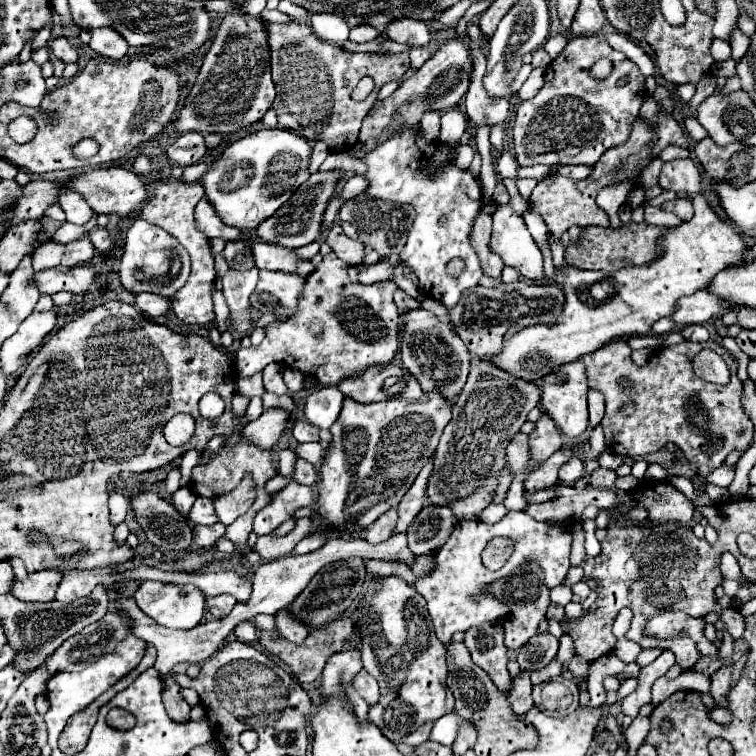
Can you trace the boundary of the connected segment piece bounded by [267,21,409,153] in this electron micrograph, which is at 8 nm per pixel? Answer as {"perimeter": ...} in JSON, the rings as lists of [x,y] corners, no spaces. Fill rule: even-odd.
{"perimeter":[[[297,21],[283,23],[283,25],[279,25],[279,23],[269,23],[269,27],[267,27],[267,39],[269,39],[269,51],[271,51],[271,73],[273,73],[273,81],[275,81],[275,89],[277,89],[277,97],[275,97],[273,109],[275,109],[275,113],[277,113],[279,127],[283,127],[283,129],[293,129],[297,135],[305,137],[307,141],[325,141],[325,143],[327,143],[327,147],[329,147],[331,151],[339,151],[339,153],[341,153],[341,151],[349,151],[349,149],[353,149],[353,145],[357,143],[357,135],[359,135],[359,129],[361,129],[361,121],[363,121],[363,117],[369,113],[369,109],[373,107],[373,103],[375,103],[375,99],[377,99],[379,89],[381,89],[385,83],[389,83],[389,81],[401,79],[401,77],[407,73],[407,69],[409,69],[409,51],[403,51],[403,53],[399,53],[399,55],[349,53],[349,51],[345,51],[341,45],[329,45],[327,41],[321,41],[315,33],[311,33],[311,27],[309,27],[309,25],[305,25],[305,23],[297,23]],[[365,75],[369,75],[369,77],[373,77],[373,79],[375,79],[375,91],[373,91],[373,93],[371,93],[365,101],[357,103],[357,101],[353,101],[353,99],[351,99],[351,91],[355,89],[355,85],[357,85],[357,83],[359,83]]]}

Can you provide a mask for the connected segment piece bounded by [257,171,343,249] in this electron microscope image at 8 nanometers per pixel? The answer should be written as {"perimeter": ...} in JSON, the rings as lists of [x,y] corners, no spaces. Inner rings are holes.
{"perimeter":[[[317,171],[313,173],[295,193],[293,197],[281,207],[277,209],[277,213],[273,217],[269,217],[267,221],[263,221],[263,225],[257,227],[257,237],[261,241],[273,243],[273,245],[281,245],[281,247],[303,247],[309,245],[313,241],[317,241],[321,237],[321,225],[323,225],[323,213],[327,209],[329,199],[335,193],[337,181],[341,179],[341,171]]]}

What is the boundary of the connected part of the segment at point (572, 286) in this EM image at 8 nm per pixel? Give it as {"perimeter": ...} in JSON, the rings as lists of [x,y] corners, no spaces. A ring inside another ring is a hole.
{"perimeter":[[[695,195],[695,215],[693,215],[693,219],[687,221],[687,223],[683,223],[683,225],[679,225],[679,227],[669,229],[669,231],[661,237],[659,245],[665,249],[665,253],[663,253],[657,261],[653,261],[653,263],[649,263],[649,265],[645,265],[645,267],[625,267],[625,269],[619,269],[619,271],[611,271],[609,275],[607,275],[607,273],[601,273],[601,271],[583,271],[583,269],[575,269],[575,267],[569,267],[569,265],[565,265],[565,267],[561,267],[561,269],[555,267],[555,277],[553,277],[553,279],[555,279],[557,285],[561,283],[563,293],[565,293],[565,307],[563,307],[563,313],[557,317],[557,321],[551,323],[551,325],[533,325],[533,327],[529,327],[529,329],[521,329],[521,331],[515,333],[509,341],[503,343],[501,353],[497,353],[497,355],[493,355],[493,357],[485,357],[485,359],[491,361],[493,365],[497,365],[499,369],[505,369],[505,371],[507,371],[509,375],[513,375],[513,377],[519,377],[519,379],[525,379],[525,381],[537,381],[537,379],[541,379],[541,377],[553,373],[553,371],[555,371],[557,367],[561,367],[563,363],[569,363],[569,361],[575,361],[575,359],[579,359],[579,357],[583,357],[583,355],[587,355],[587,353],[593,353],[595,349],[599,349],[601,345],[613,341],[613,339],[617,339],[617,337],[635,335],[635,333],[637,333],[637,335],[647,335],[647,333],[651,331],[651,325],[653,325],[657,319],[669,317],[669,315],[675,311],[675,305],[677,305],[679,297],[691,295],[691,293],[695,293],[697,289],[703,289],[719,271],[723,271],[723,269],[727,269],[727,267],[731,267],[731,265],[741,265],[741,261],[745,261],[745,243],[743,243],[741,235],[735,231],[735,227],[731,227],[729,223],[721,221],[721,219],[711,211],[711,207],[707,205],[707,201],[705,201],[701,195]]]}

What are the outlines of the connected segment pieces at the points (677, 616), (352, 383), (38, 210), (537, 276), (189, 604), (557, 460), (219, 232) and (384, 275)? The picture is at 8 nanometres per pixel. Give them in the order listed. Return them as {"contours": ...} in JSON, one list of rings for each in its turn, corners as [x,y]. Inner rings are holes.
{"contours":[[[[677,611],[677,613],[659,613],[651,617],[647,623],[647,633],[659,639],[686,633],[696,642],[700,654],[712,657],[714,644],[705,637],[704,627],[704,619],[687,617],[683,611]]],[[[383,365],[383,367],[369,367],[359,377],[343,379],[337,389],[357,401],[357,403],[375,403],[375,401],[389,401],[389,399],[419,399],[423,395],[421,385],[415,381],[415,377],[395,365]]],[[[43,179],[25,185],[23,195],[13,209],[11,225],[27,221],[27,219],[41,219],[45,209],[49,205],[57,203],[57,197],[61,193],[63,193],[63,189],[59,183],[51,183],[51,181],[43,181]]],[[[509,203],[501,205],[493,215],[491,249],[501,255],[507,267],[513,267],[525,279],[545,281],[543,255],[529,235],[523,217]]],[[[143,581],[133,597],[145,615],[155,619],[159,625],[171,627],[171,629],[193,629],[201,623],[203,613],[205,613],[205,595],[195,585],[173,585],[173,583],[163,583],[163,581]]],[[[561,447],[557,453],[553,453],[545,463],[541,463],[537,469],[533,469],[529,473],[529,477],[525,479],[525,493],[531,495],[539,489],[547,489],[551,485],[555,485],[557,479],[557,471],[559,467],[573,455],[571,447]]],[[[203,197],[195,209],[195,221],[197,221],[197,229],[201,233],[205,233],[209,239],[215,239],[215,237],[221,237],[221,239],[227,239],[227,241],[233,241],[235,237],[241,235],[239,229],[233,229],[225,223],[219,221],[215,209],[209,205],[207,197]]],[[[381,259],[379,263],[369,265],[369,267],[361,269],[361,273],[359,273],[359,281],[365,285],[385,281],[385,279],[391,279],[391,263],[387,259]]]]}

